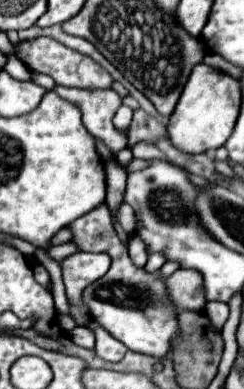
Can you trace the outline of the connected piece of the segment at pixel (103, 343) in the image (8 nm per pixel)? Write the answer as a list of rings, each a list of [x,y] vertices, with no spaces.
[[[94,325],[94,333],[96,333],[96,347],[94,347],[94,353],[100,357],[100,359],[106,359],[106,361],[120,361],[122,355],[128,351],[124,345],[120,345],[112,335],[108,335],[104,329],[100,329],[98,325]]]

